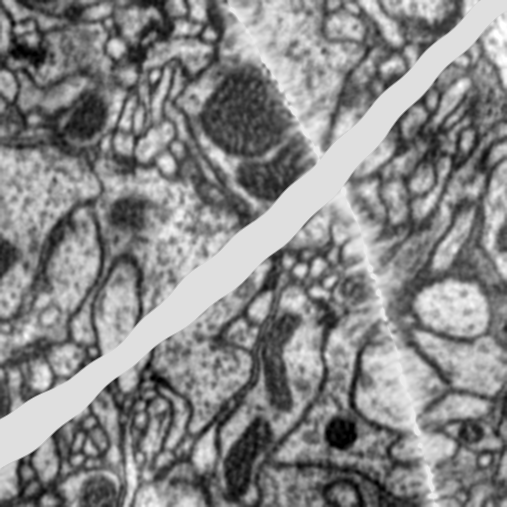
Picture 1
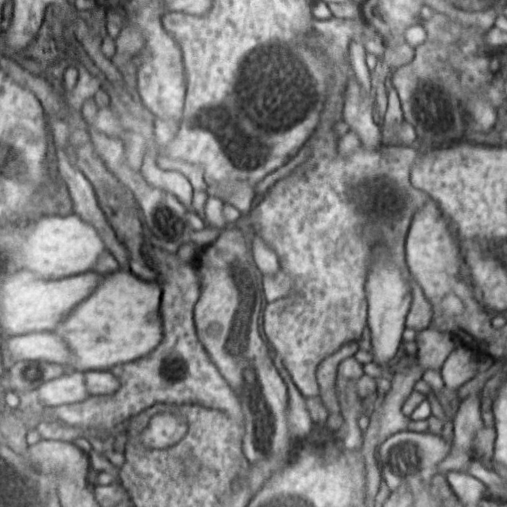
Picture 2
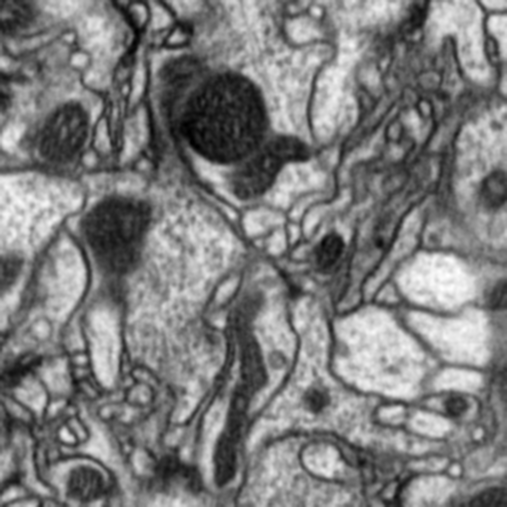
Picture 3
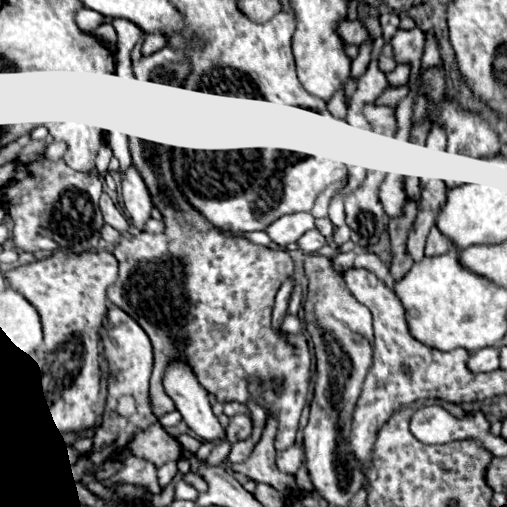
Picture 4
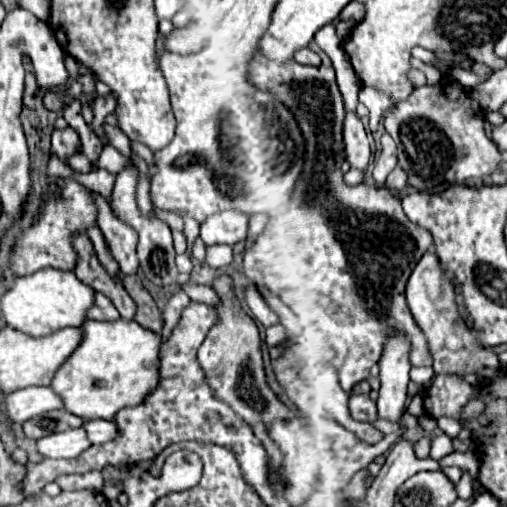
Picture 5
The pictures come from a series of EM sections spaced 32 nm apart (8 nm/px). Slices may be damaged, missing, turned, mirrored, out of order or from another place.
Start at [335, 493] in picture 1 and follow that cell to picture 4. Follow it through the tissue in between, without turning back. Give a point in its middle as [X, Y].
[434, 425]

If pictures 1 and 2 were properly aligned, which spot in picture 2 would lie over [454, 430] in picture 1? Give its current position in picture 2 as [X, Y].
[48, 373]

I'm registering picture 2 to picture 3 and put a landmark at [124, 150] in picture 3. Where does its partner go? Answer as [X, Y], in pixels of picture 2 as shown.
[371, 124]

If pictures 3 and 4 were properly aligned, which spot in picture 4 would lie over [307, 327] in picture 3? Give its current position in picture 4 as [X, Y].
[373, 297]

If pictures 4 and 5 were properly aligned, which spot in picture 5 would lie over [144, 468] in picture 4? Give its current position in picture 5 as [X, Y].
[466, 408]

